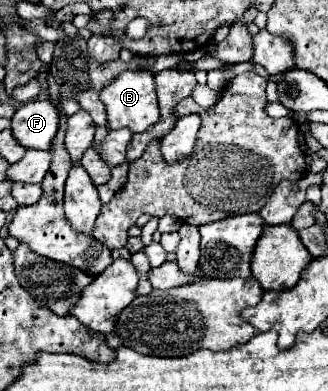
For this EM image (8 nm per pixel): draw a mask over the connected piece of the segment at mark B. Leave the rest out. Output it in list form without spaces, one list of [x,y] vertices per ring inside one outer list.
[[[126,70],[126,72],[122,72],[118,78],[112,80],[112,84],[108,84],[102,90],[102,102],[106,104],[110,130],[128,128],[132,132],[144,132],[148,126],[156,124],[160,118],[154,74],[148,70]]]

